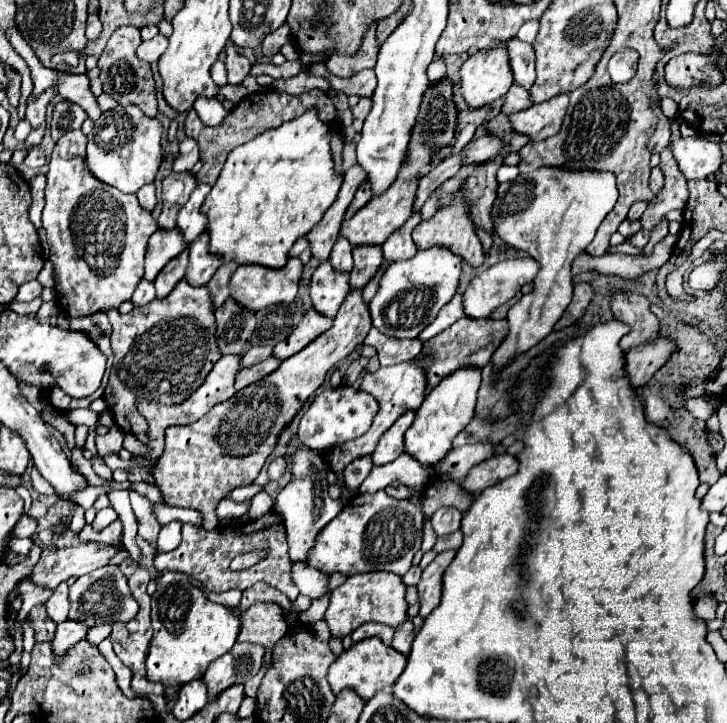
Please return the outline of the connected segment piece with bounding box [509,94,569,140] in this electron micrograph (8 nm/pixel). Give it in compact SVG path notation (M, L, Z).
M559 94L557 98L551 98L549 102L533 104L531 108L519 110L511 114L509 118L517 132L529 134L533 136L533 140L543 140L561 130L567 106L569 106L569 96Z

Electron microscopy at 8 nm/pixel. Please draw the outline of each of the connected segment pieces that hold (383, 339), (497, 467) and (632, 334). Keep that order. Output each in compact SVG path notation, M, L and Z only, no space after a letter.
M373 328L367 334L363 344L371 344L371 346L377 348L377 356L381 360L381 366L393 366L393 364L411 360L419 354L419 350L423 350L423 342L419 338L415 338L415 340L397 340L397 338L385 336L377 328Z
M503 452L503 454L491 456L491 458L475 464L469 470L467 478L463 480L463 488L469 492L481 492L481 490L505 480L507 476L515 474L517 468L519 468L519 460L513 454Z
M619 292L611 302L613 314L619 322L629 326L629 334L621 338L621 350L627 352L633 346L655 342L659 334L657 316L649 310L649 300L641 294Z

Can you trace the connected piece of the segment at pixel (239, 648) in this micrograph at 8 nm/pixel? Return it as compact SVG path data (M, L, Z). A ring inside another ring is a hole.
M237 642L227 654L219 656L207 668L203 680L209 690L209 700L213 700L221 690L233 684L245 684L251 676L257 674L265 648L259 644Z

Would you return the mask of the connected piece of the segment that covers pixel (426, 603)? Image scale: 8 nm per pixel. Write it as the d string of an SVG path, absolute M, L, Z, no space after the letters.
M457 550L439 552L437 558L423 570L423 576L417 584L419 600L421 600L421 610L419 610L421 618L429 616L439 606L441 590L443 590L443 574L455 556L457 556Z

